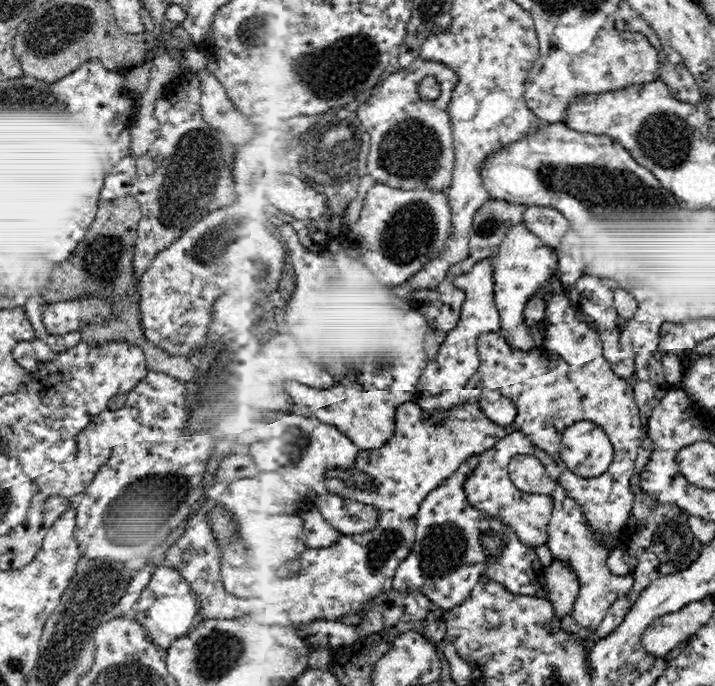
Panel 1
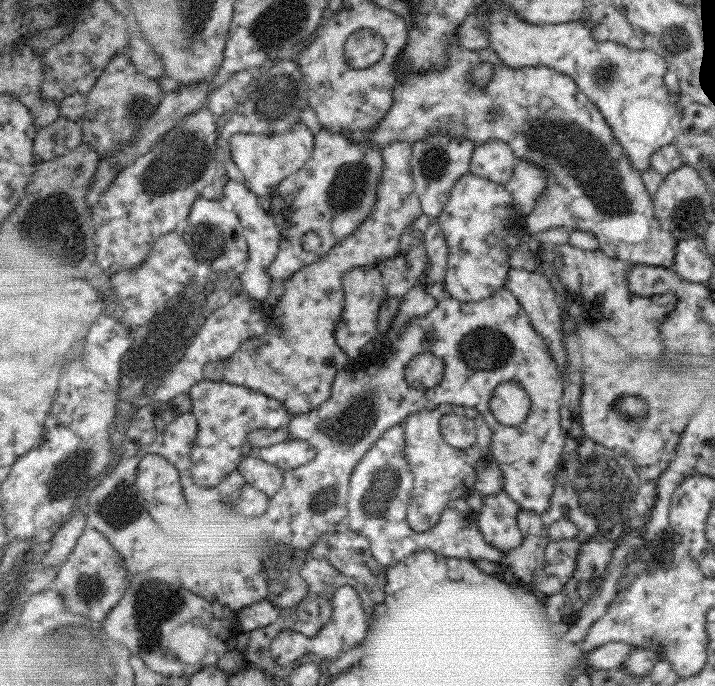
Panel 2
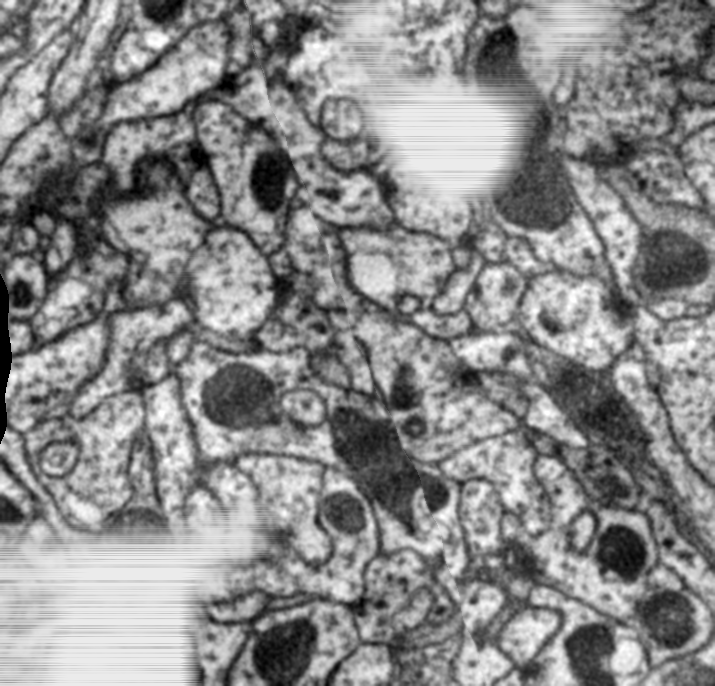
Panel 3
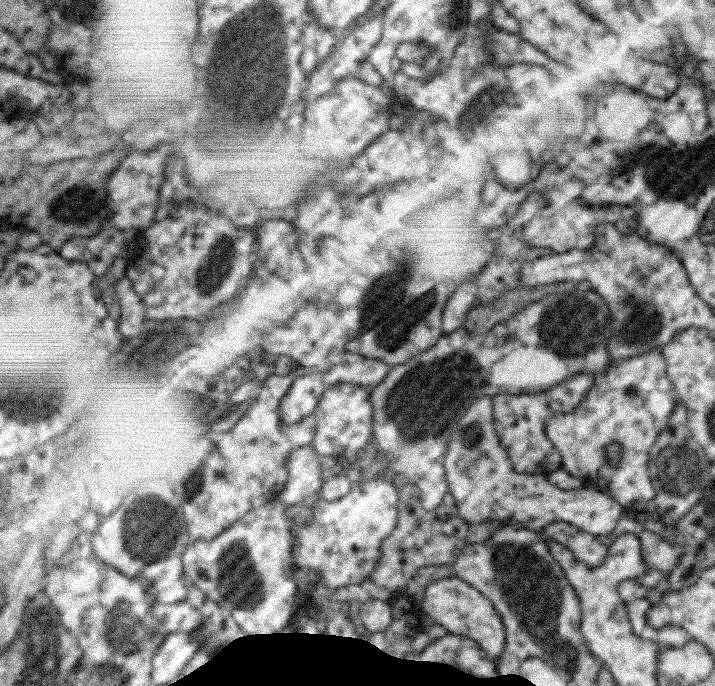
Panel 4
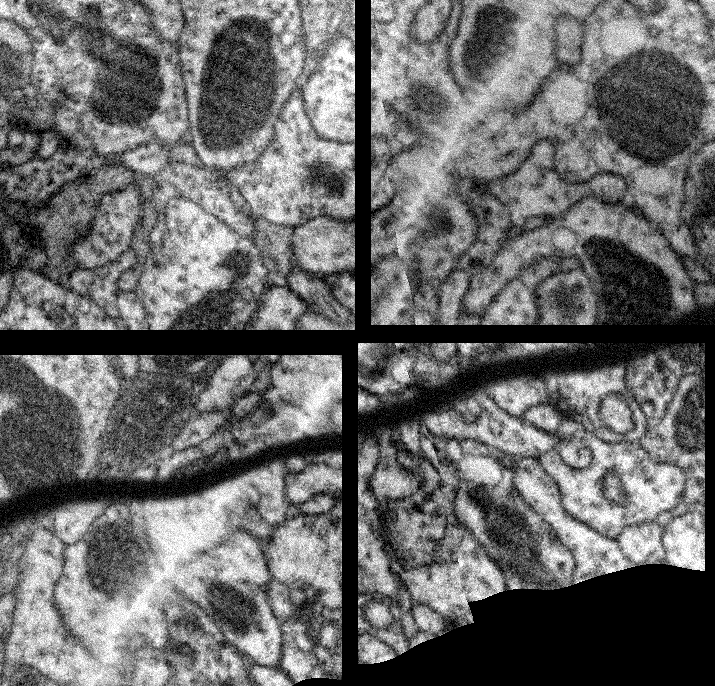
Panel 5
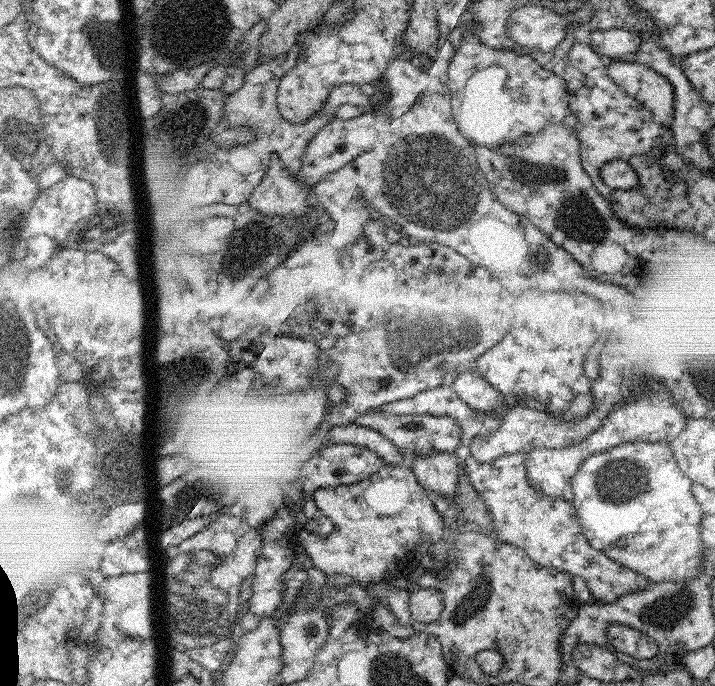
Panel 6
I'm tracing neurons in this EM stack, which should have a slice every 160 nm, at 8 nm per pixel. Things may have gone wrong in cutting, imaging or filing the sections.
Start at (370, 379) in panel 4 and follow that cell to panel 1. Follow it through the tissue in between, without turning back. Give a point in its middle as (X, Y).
(291, 452)

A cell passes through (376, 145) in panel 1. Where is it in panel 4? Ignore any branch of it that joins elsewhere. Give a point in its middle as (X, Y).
(431, 7)

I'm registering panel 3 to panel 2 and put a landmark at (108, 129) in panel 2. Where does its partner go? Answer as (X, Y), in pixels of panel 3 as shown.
(598, 164)

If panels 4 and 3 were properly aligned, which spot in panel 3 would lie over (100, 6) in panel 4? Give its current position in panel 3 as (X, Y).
(662, 64)

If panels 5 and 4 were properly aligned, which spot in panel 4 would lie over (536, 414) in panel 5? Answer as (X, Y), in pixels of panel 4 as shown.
(565, 483)

